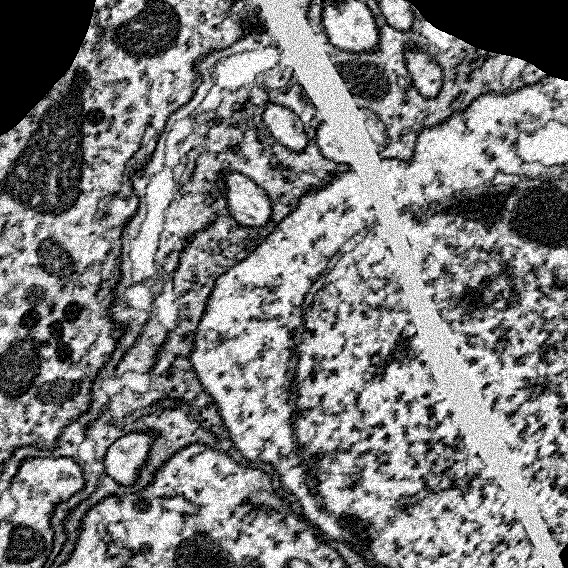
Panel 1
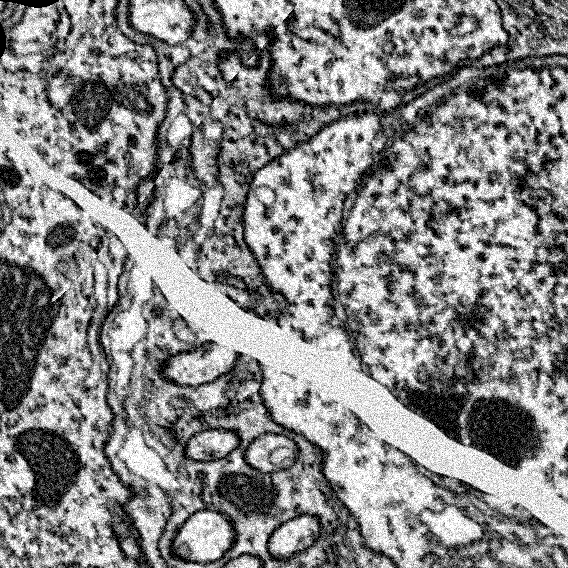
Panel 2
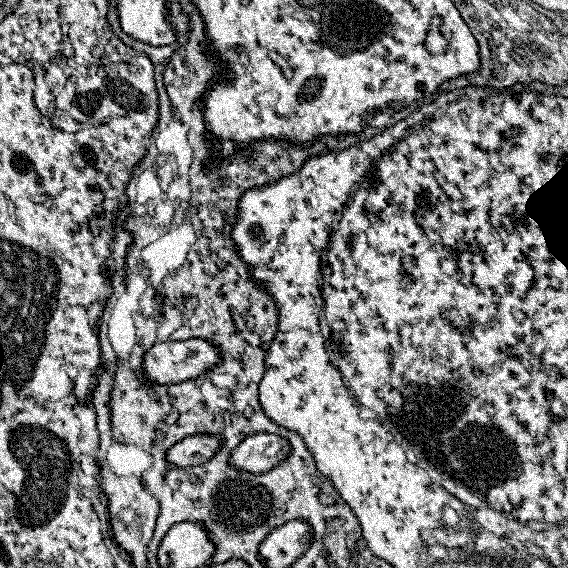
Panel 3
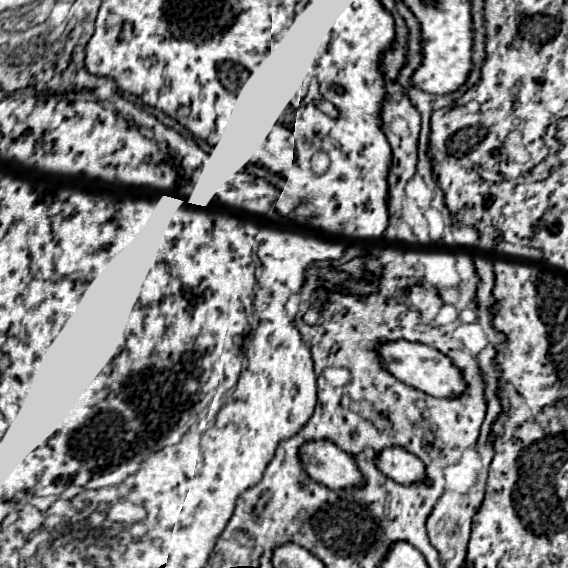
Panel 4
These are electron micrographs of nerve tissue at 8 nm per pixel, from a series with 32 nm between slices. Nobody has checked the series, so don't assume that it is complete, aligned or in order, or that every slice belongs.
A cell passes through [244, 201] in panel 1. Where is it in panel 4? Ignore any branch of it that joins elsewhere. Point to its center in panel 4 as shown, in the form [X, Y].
[421, 367]

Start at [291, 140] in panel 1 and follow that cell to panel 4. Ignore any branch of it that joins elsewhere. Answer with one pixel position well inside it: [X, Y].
[398, 465]

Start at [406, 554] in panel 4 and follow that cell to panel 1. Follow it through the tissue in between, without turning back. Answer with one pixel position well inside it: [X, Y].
[351, 25]

